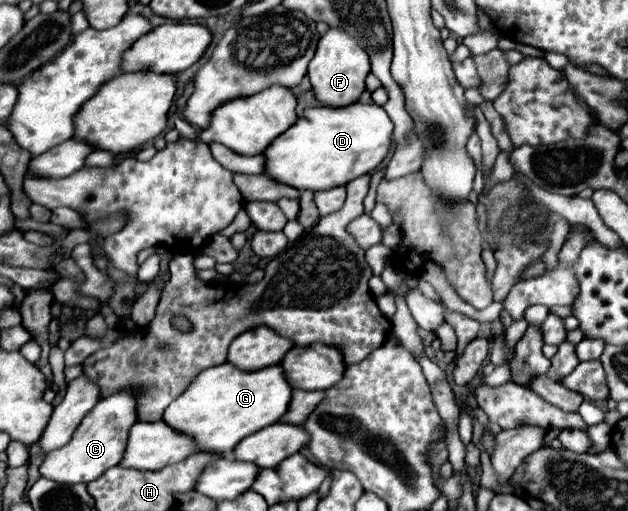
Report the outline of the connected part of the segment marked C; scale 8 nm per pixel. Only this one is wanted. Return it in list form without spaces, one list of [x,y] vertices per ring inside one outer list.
[[[118,392],[112,394],[104,400],[100,400],[96,404],[96,408],[92,408],[92,412],[88,412],[88,416],[84,416],[84,420],[80,422],[80,426],[76,428],[72,440],[58,448],[52,450],[42,466],[40,466],[40,476],[54,480],[58,484],[88,484],[92,480],[96,480],[98,476],[102,476],[108,468],[116,466],[122,460],[122,452],[124,452],[124,444],[126,444],[126,436],[130,426],[138,420],[136,418],[136,396],[132,396],[134,392]]]

